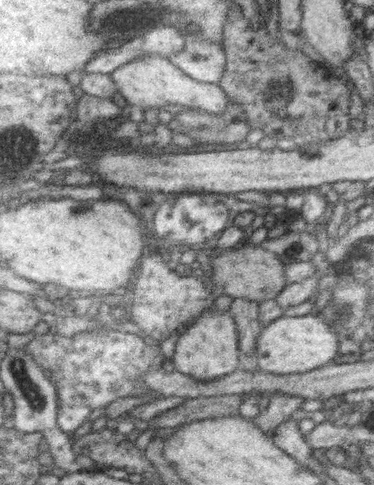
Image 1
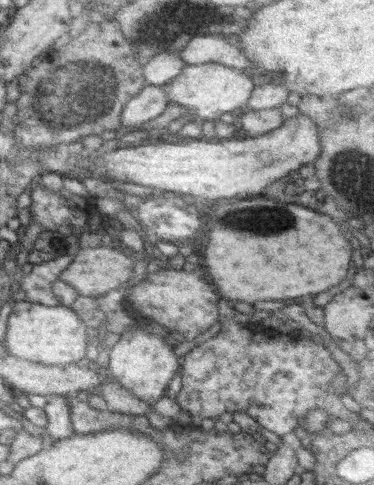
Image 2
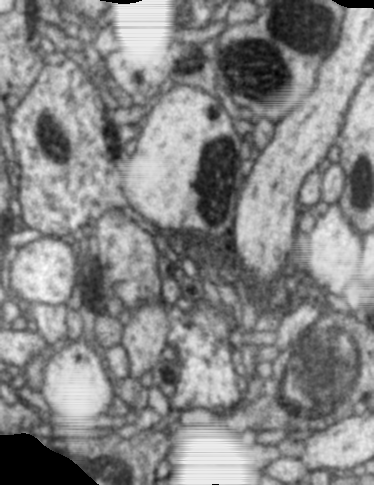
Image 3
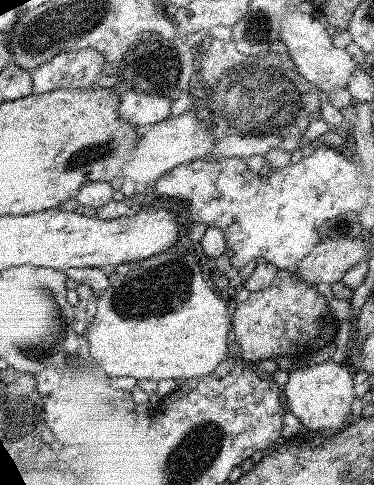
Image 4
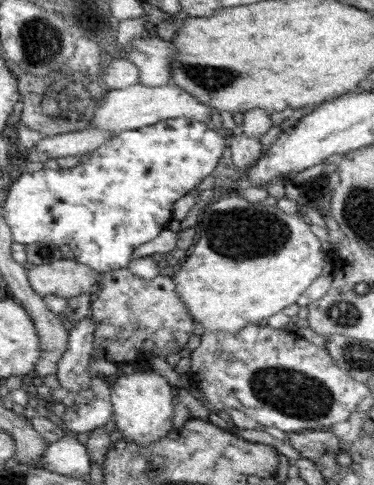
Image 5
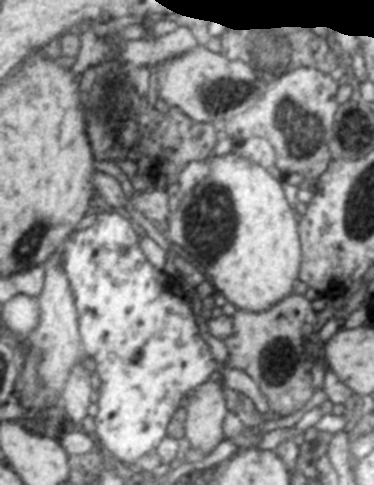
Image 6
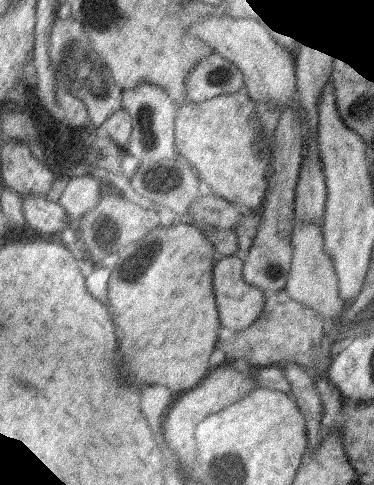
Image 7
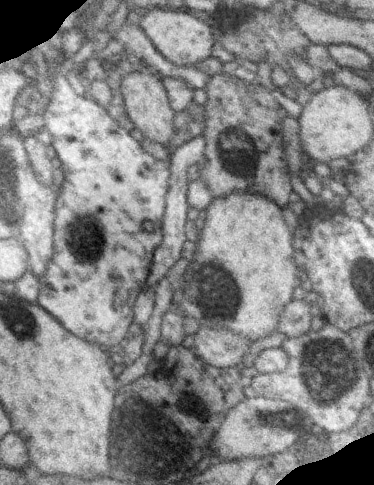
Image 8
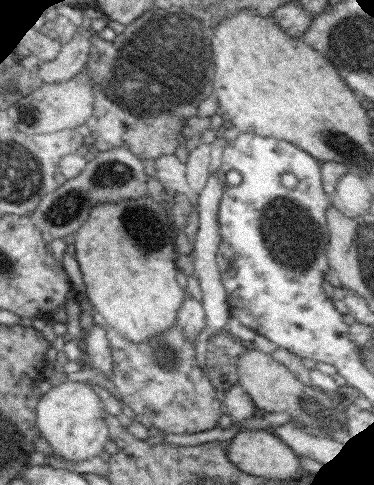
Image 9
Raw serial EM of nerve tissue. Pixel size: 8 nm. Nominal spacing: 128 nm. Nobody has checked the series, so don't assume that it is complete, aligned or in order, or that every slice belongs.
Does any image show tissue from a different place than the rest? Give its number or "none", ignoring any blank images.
7

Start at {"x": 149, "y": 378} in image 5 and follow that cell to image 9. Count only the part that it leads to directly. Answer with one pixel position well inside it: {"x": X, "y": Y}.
{"x": 71, "y": 418}

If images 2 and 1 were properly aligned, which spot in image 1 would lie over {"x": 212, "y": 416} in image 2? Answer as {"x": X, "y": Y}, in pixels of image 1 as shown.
{"x": 134, "y": 414}

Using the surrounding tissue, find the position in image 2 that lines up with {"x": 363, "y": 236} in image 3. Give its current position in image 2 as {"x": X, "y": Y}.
{"x": 213, "y": 68}

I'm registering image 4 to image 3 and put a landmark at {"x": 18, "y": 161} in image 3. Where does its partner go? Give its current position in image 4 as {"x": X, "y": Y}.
{"x": 238, "y": 466}

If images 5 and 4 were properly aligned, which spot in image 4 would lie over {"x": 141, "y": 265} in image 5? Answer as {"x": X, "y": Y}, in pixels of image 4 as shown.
{"x": 266, "y": 280}

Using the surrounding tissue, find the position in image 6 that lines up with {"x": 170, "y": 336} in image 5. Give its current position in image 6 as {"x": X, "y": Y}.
{"x": 286, "y": 313}

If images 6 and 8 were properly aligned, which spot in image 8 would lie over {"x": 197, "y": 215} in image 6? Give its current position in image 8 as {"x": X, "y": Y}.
{"x": 201, "y": 315}

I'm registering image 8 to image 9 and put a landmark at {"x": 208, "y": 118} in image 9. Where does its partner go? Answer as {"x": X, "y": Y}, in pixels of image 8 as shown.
{"x": 130, "y": 368}

